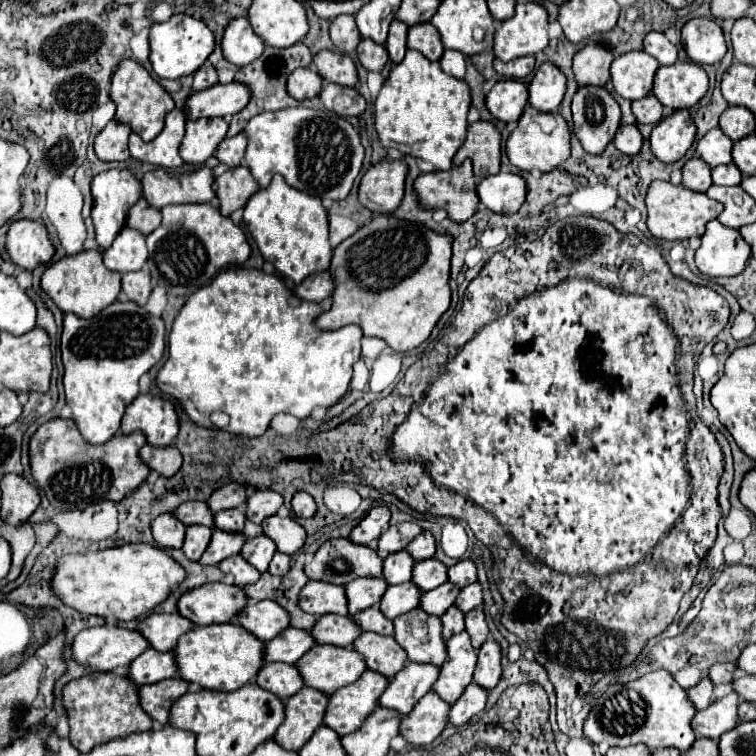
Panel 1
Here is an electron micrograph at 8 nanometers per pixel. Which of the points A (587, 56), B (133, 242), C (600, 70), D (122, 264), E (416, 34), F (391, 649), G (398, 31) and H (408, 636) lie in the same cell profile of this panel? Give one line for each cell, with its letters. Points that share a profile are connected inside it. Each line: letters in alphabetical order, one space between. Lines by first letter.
A C
B D
E
F
G
H

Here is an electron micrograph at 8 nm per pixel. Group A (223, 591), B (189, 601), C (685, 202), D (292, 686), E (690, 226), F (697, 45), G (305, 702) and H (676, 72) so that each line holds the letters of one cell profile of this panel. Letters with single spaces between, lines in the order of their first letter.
A B
C E
D
F
G
H

